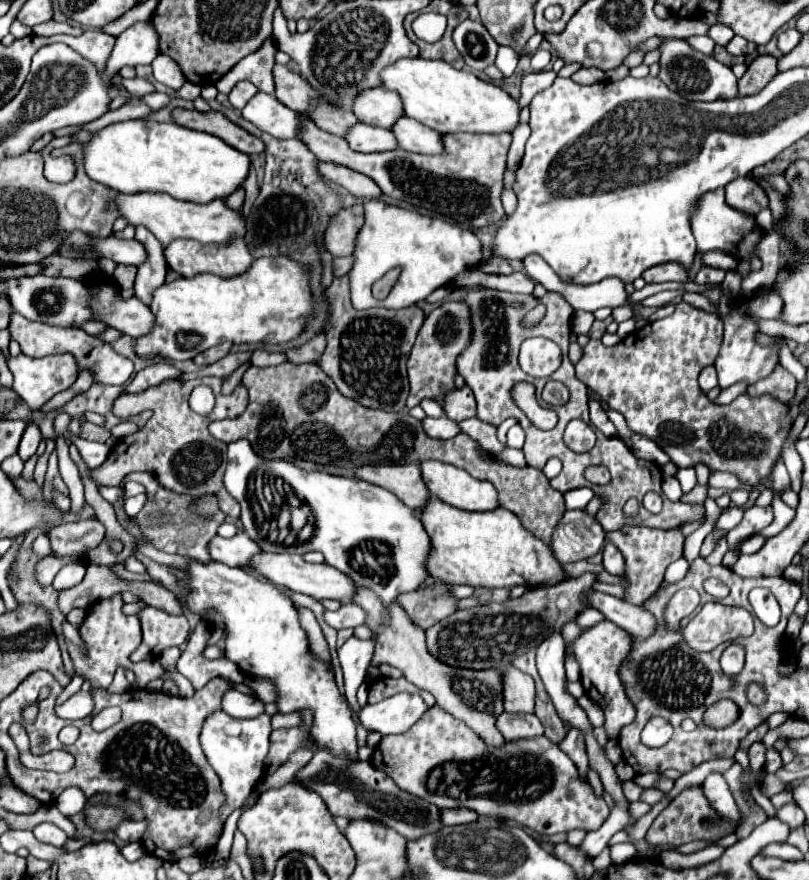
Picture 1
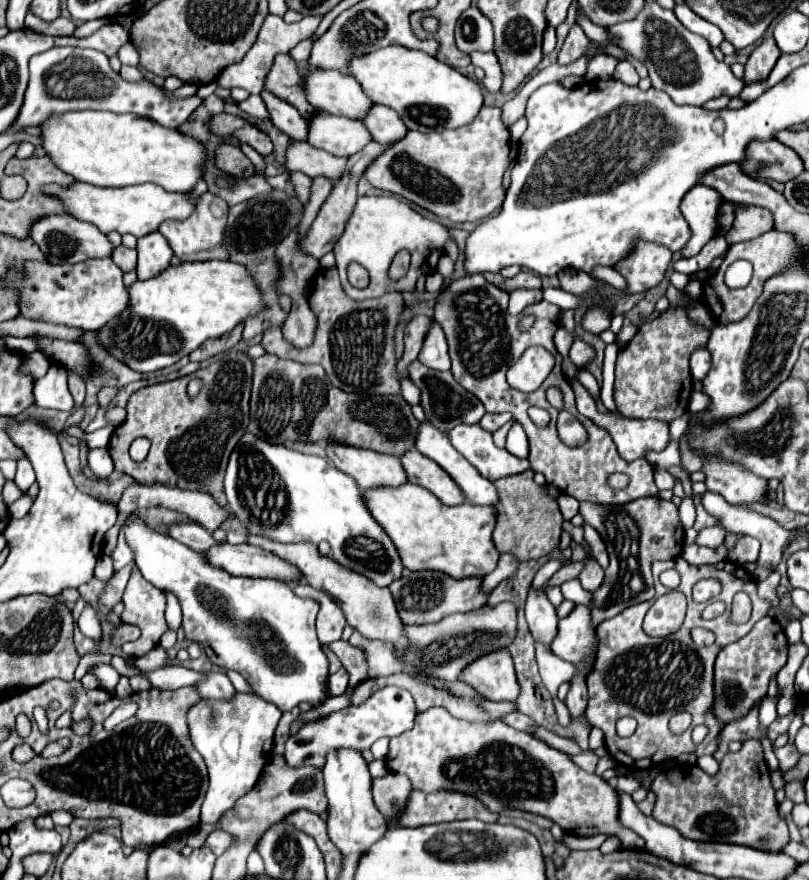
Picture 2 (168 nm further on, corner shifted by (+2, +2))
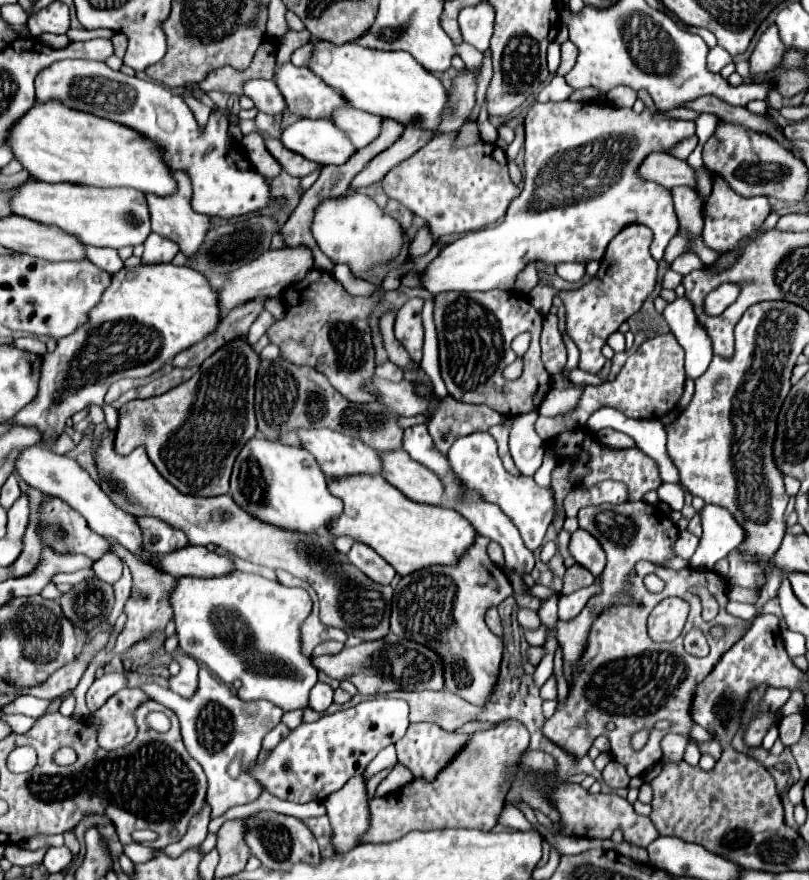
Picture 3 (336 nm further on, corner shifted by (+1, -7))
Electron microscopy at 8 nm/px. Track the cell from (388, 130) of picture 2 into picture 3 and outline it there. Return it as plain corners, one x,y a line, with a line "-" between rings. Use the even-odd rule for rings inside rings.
345,106
335,112
333,122
339,128
345,128
347,136
353,140
353,144
357,144
357,148
365,148
381,134
385,118
357,110
353,106

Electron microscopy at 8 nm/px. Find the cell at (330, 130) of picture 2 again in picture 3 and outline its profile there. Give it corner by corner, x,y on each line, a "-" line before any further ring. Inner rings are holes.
297,120
283,130
281,142
321,166
345,164
357,152
349,136
331,120

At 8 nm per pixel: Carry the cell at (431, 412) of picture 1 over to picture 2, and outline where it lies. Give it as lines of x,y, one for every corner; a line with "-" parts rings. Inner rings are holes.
398,375
398,379
400,379
400,389
402,389
402,397
410,403
410,405
416,405
416,403
420,403
420,389
408,379
408,377
402,377
402,375

